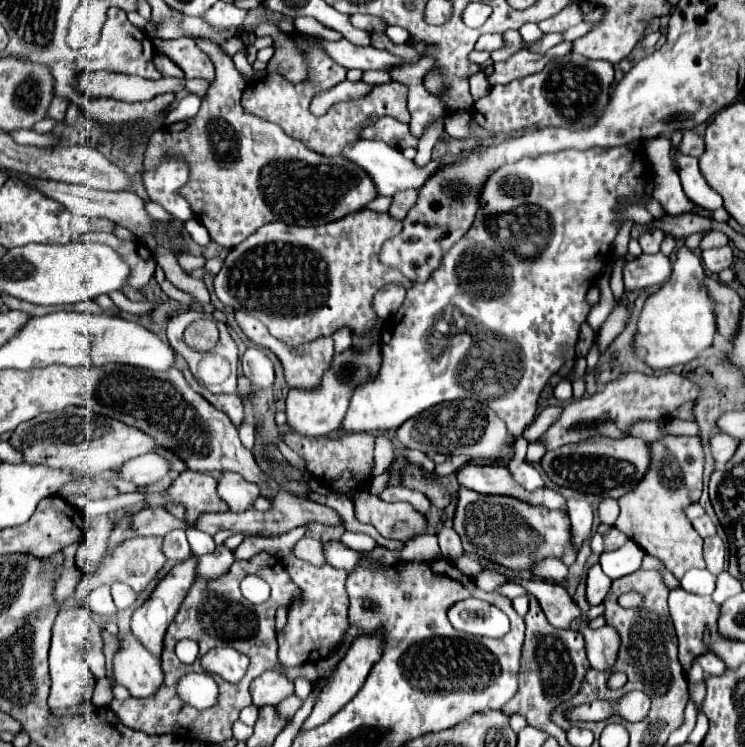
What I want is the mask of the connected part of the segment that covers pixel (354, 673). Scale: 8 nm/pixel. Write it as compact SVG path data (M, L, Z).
M378 630L378 632L372 632L372 634L362 634L362 636L358 636L358 638L354 638L352 640L352 644L350 644L350 648L348 648L348 652L346 652L346 656L340 660L340 664L338 664L338 672L336 672L336 676L334 676L334 680L332 680L332 684L328 684L328 688L320 694L320 698L316 700L316 704L314 704L314 710L312 710L312 714L304 720L304 724L302 724L302 730L310 730L310 728L314 728L314 726L310 726L310 724L324 724L330 716L334 716L346 702L350 702L354 696L356 696L356 692L362 688L362 684L364 684L364 680L366 680L366 676L368 676L368 672L370 672L370 668L380 660L380 656L382 656L382 650L384 650L384 634Z

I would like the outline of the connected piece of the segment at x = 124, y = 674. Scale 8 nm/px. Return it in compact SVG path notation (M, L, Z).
M126 634L120 644L120 650L114 656L114 678L120 686L126 686L134 698L148 698L156 694L162 686L164 674L160 668L160 660L152 656L132 634Z

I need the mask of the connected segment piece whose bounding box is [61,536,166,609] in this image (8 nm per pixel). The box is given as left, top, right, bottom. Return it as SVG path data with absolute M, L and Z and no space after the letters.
M138 536L138 538L126 540L126 542L124 542L122 546L118 546L112 554L108 554L108 560L102 564L102 568L100 568L94 576L85 575L82 578L73 596L63 602L61 609L83 605L83 596L86 596L90 590L94 590L96 586L102 586L102 584L112 586L114 582L124 582L124 584L128 584L136 594L140 594L140 592L148 586L148 582L162 570L164 564L166 564L166 556L164 556L164 552L162 552L162 538L156 538L156 536L150 536L150 538Z

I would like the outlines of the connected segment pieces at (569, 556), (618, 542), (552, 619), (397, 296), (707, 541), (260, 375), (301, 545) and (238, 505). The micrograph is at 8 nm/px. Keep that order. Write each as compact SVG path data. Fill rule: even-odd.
M568 498L566 506L568 506L570 522L572 522L572 542L566 550L566 554L562 556L562 560L570 566L576 560L576 552L590 536L594 514L592 514L592 506L584 498Z
M612 528L606 536L604 536L604 550L618 550L620 546L624 546L626 544L626 540L628 540L628 536L624 536L620 530L616 530L616 528Z
M510 578L510 582L520 584L530 596L534 596L540 602L540 608L544 610L548 622L554 628L570 628L570 622L580 620L584 616L584 612L576 606L566 588L562 588L560 584L546 580L520 580L520 578Z
M384 286L382 290L378 290L372 298L372 308L376 312L378 318L388 318L394 312L398 312L398 308L402 306L406 296L406 290L402 286Z
M720 536L704 538L704 560L706 560L706 568L712 574L720 574L724 570L726 548Z
M248 348L242 356L244 374L258 388L270 388L274 384L274 362L262 348Z
M312 538L298 540L298 544L294 546L292 554L298 556L298 558L302 558L302 560L306 560L306 562L314 562L316 566L320 566L320 564L326 562L324 554L322 554L322 542L312 540Z
M232 472L222 474L222 478L218 480L218 492L232 512L252 510L256 498L260 498L260 488L256 484L250 484L242 476L236 476Z

